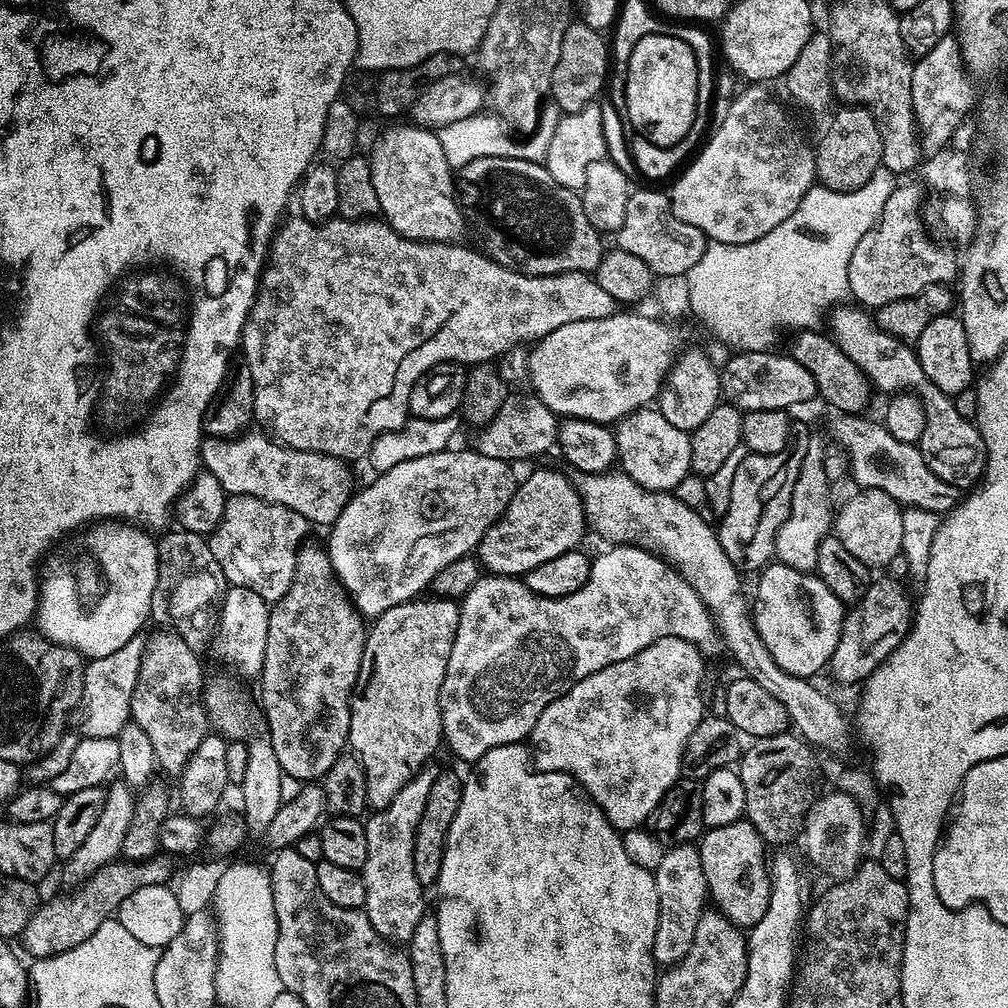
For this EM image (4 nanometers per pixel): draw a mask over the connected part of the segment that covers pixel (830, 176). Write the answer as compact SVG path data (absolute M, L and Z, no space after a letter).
M845 105L841 109L835 114L819 142L816 142L815 170L817 183L821 187L835 192L853 192L865 185L873 176L874 170L881 165L881 131L868 108Z

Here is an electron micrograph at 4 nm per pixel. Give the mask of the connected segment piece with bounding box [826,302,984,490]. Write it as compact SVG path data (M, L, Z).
M852 302L833 307L827 317L827 324L827 331L840 347L840 352L850 358L850 362L854 362L856 369L868 379L873 389L911 390L920 397L926 412L926 426L922 430L918 447L926 466L930 466L930 470L938 474L942 482L953 484L961 490L971 489L984 474L984 443L980 429L973 421L962 418L952 397L938 390L938 386L926 378L915 351L905 341L881 330L871 311Z

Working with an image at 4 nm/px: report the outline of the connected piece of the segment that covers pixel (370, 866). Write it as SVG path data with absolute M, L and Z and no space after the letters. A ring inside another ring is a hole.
M425 770L402 786L398 794L386 807L373 811L367 817L364 829L366 830L366 862L362 869L364 875L364 896L362 892L362 908L368 913L374 930L389 942L406 942L414 934L414 926L426 915L424 908L425 889L418 882L414 874L414 838L418 830L418 822L422 822L422 810L426 810L426 798L430 798L430 788L434 786L437 773Z

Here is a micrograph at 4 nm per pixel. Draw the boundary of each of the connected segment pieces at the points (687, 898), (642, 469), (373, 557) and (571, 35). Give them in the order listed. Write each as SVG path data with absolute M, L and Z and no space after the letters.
M695 843L669 847L664 853L662 862L658 862L654 875L658 886L660 917L658 918L658 934L654 934L652 956L657 965L671 966L682 962L682 958L686 958L694 942L694 930L698 930L698 922L704 917L706 905L710 900L706 876L702 874L699 847Z
M655 407L640 408L619 421L616 434L616 459L623 473L650 492L669 492L692 472L691 435L671 425Z
M445 450L438 454L430 454L426 458L414 458L410 462L402 462L399 466L394 466L390 470L379 473L375 477L373 484L368 484L364 489L357 491L352 499L348 501L348 505L344 508L340 517L330 525L332 532L326 541L328 549L328 557L332 563L332 572L341 588L344 589L347 599L350 601L351 607L355 609L361 617L378 618L386 610L390 610L399 604L405 604L408 600L415 600L421 595L423 588L427 589L434 577L438 574L438 570L446 570L446 566L450 566L450 562L458 562L458 558L475 553L479 549L482 538L486 534L486 530L490 530L496 525L501 514L508 508L512 495L516 493L517 477L512 477L509 461L499 460L498 458L486 458L481 456L476 450L471 452L452 452L453 450Z
M573 22L562 37L562 48L559 51L558 64L554 69L553 82L551 88L551 99L560 107L561 113L577 112L585 108L587 104L593 103L597 99L596 95L605 91L610 79L610 44L604 40L599 31L591 28L583 22Z

